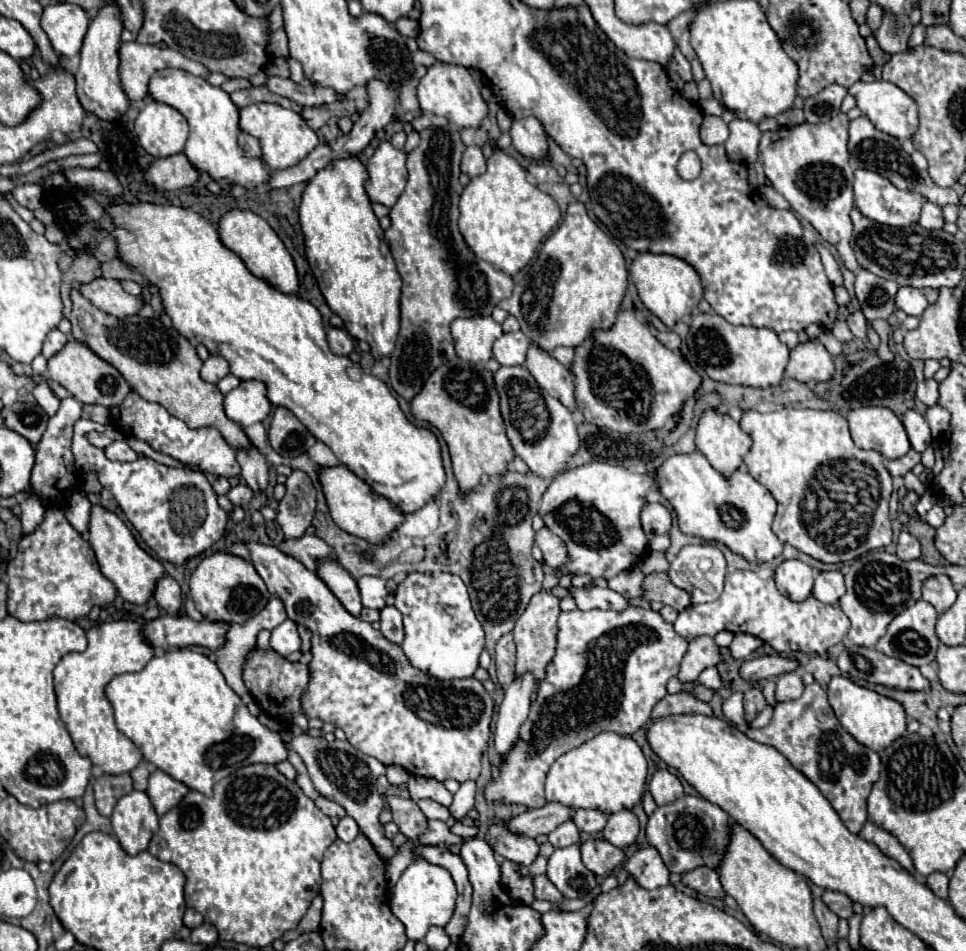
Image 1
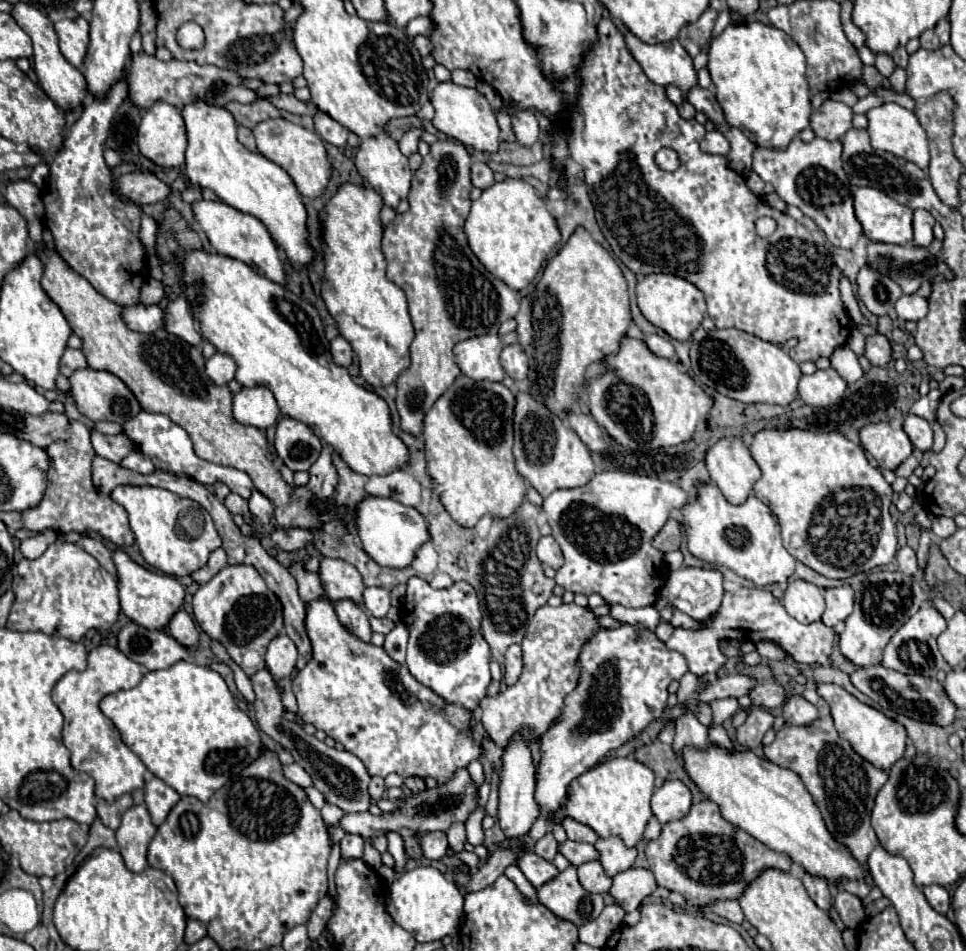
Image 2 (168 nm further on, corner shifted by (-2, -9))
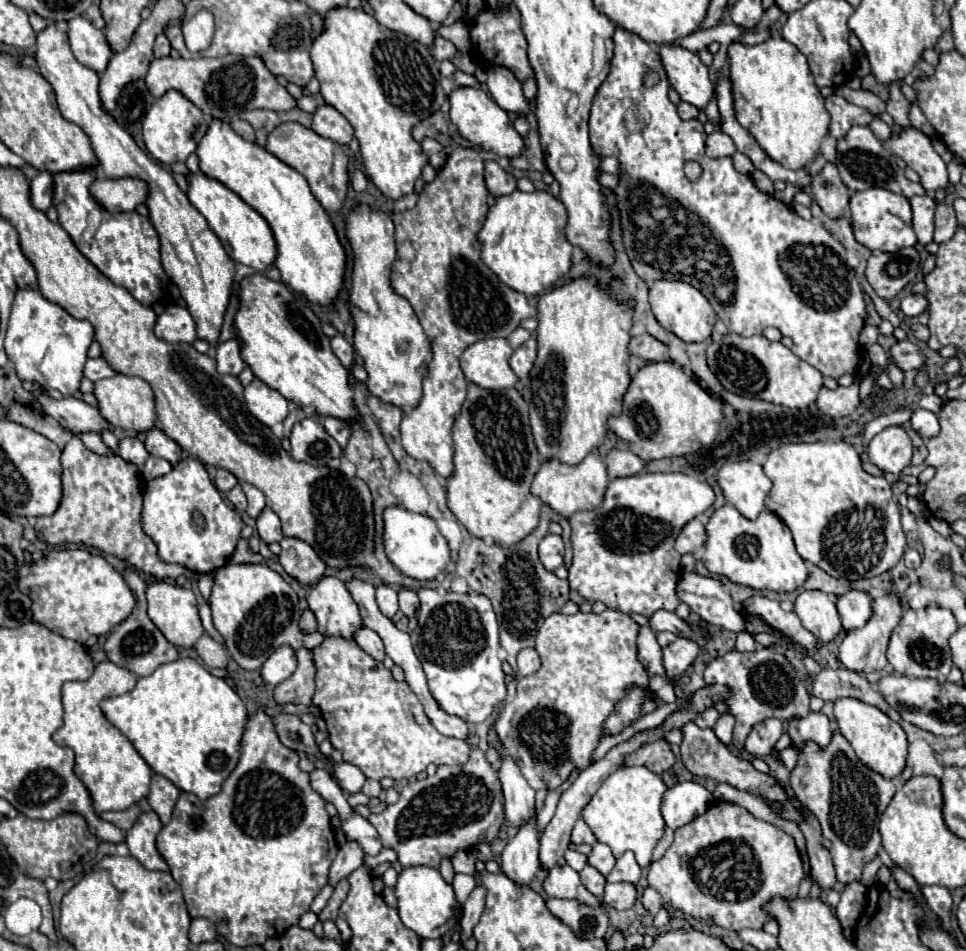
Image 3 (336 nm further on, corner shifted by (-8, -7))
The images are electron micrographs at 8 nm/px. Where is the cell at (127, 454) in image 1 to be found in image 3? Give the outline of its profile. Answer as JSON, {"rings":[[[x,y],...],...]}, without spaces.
{"rings":[[[149,457],[147,463],[143,465],[141,473],[147,477],[147,479],[155,479],[155,477],[161,477],[161,475],[167,475],[171,471],[171,463],[161,459],[161,457]]]}

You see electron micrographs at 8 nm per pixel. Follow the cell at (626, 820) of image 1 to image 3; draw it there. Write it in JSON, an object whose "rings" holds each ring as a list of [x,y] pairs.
{"rings":[[[625,853],[623,857],[617,859],[613,871],[607,875],[607,881],[611,883],[631,883],[637,885],[641,877],[641,867],[635,861],[633,853]]]}

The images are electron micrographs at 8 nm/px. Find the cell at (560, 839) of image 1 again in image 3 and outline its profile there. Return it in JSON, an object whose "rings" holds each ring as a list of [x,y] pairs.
{"rings":[[[595,843],[593,845],[593,853],[589,855],[589,865],[595,867],[601,875],[607,877],[607,873],[611,873],[613,865],[615,865],[615,857],[611,853],[611,849],[603,843]]]}

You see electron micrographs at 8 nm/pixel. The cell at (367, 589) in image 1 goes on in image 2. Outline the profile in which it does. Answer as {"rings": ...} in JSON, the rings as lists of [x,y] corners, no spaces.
{"rings":[[[367,587],[363,591],[363,605],[373,617],[385,617],[391,607],[391,593],[383,587]]]}

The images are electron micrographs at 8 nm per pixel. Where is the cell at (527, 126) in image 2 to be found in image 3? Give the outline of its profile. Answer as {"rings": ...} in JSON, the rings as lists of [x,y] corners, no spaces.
{"rings":[[[489,67],[487,87],[499,107],[503,107],[505,111],[521,113],[523,117],[527,117],[529,103],[521,91],[521,83],[507,67]]]}

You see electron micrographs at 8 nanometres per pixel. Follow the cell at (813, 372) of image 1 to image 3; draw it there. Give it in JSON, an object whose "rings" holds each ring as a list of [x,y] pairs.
{"rings":[[[853,383],[851,387],[839,387],[835,391],[823,387],[817,397],[817,407],[831,419],[849,417],[859,405],[859,385]]]}

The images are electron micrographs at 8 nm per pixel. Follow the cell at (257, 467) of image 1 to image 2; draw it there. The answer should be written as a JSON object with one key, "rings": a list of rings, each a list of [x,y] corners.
{"rings":[[[253,489],[253,495],[249,497],[249,509],[257,525],[267,525],[273,515],[273,503],[257,489]]]}

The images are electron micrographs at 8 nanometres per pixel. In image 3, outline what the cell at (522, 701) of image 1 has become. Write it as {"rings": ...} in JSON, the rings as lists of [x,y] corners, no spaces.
{"rings":[[[535,821],[519,827],[519,833],[507,843],[503,851],[501,871],[515,881],[515,885],[529,885],[539,871],[539,839]]]}

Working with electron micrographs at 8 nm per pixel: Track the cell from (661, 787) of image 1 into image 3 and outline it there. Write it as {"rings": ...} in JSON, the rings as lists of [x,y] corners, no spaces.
{"rings":[[[695,781],[677,783],[675,787],[667,789],[663,797],[663,819],[667,827],[679,829],[687,823],[691,823],[697,815],[705,813],[713,805],[713,793],[707,791],[703,785]]]}

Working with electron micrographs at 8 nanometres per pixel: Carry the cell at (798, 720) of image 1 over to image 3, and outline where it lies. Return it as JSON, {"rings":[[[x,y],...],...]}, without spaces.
{"rings":[[[835,733],[829,747],[823,751],[819,749],[815,743],[805,743],[799,749],[799,763],[797,769],[791,773],[791,787],[797,795],[797,799],[821,821],[823,827],[823,837],[827,837],[833,845],[831,845],[831,857],[837,869],[837,881],[841,883],[851,883],[851,881],[861,881],[861,871],[863,865],[869,863],[881,849],[881,835],[879,835],[879,819],[881,813],[887,809],[891,797],[895,795],[895,783],[891,779],[881,777],[879,773],[871,771],[869,767],[865,767],[855,751],[851,749],[851,745],[847,743],[847,739],[841,733]]]}

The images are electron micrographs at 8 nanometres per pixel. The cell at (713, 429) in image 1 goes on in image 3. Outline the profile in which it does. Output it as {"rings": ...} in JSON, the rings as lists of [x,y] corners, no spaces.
{"rings":[[[753,461],[727,463],[719,471],[719,487],[725,501],[743,517],[755,519],[765,509],[765,497],[771,491],[771,481],[761,465]]]}

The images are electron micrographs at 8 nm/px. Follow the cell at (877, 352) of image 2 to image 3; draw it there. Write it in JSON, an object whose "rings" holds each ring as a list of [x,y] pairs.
{"rings":[[[899,341],[897,345],[891,347],[891,355],[893,355],[897,367],[903,371],[913,371],[913,369],[921,371],[927,363],[925,353],[913,341]]]}

